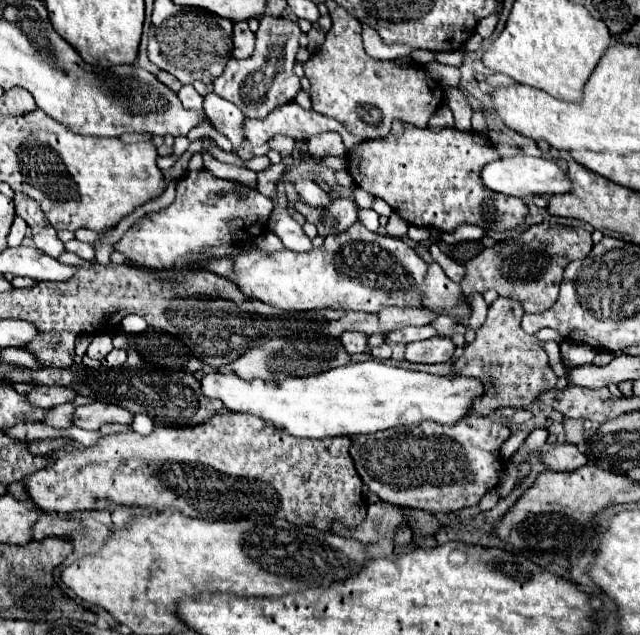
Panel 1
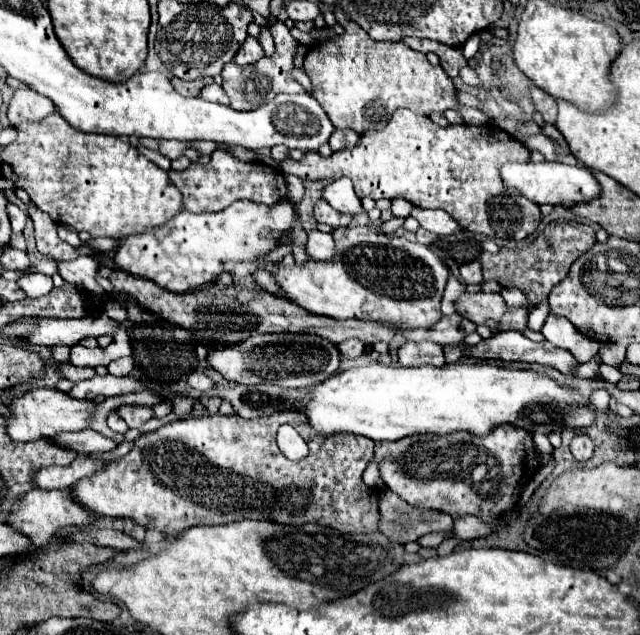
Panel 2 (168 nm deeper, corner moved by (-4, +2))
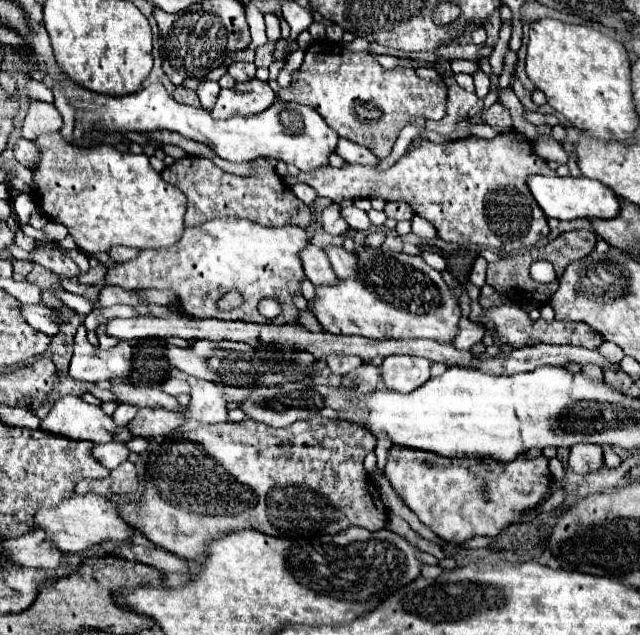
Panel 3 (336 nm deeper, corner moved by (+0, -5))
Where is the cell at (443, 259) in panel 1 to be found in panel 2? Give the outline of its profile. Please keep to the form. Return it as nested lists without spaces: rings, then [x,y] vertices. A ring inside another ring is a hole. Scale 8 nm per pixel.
[[[475,259],[475,261],[471,261],[471,263],[465,263],[465,265],[461,265],[461,277],[463,277],[463,281],[469,285],[469,283],[481,283],[483,281],[483,275],[481,275],[481,263],[479,263],[479,259]]]

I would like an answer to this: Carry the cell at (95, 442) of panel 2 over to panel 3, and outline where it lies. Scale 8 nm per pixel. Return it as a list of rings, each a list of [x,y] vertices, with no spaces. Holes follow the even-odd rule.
[[[109,442],[109,444],[93,444],[93,458],[99,460],[105,468],[115,468],[121,462],[125,462],[129,456],[129,448],[121,442]]]

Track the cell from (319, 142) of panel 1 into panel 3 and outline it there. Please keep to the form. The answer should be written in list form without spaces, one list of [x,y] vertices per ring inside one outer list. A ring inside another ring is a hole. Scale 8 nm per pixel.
[[[343,138],[337,142],[335,154],[339,154],[345,162],[351,162],[351,164],[375,164],[377,162],[377,158],[375,158],[375,154],[371,150],[367,150],[361,144],[343,140]]]

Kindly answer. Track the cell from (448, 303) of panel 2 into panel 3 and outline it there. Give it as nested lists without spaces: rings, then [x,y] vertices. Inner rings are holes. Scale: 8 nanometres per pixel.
[[[423,252],[421,256],[423,256],[423,260],[425,260],[431,268],[435,268],[437,272],[443,272],[443,270],[445,270],[445,260],[443,260],[439,254],[435,254],[435,252]]]

